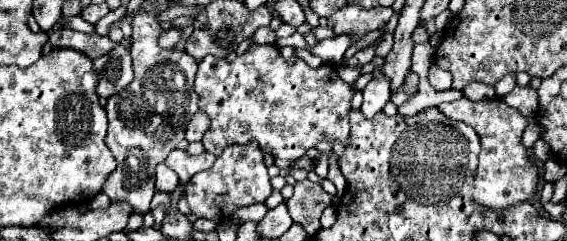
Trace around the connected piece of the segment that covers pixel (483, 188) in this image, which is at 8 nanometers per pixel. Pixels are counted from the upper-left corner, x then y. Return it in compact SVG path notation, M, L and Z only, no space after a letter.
M467 97L439 105L443 115L453 121L463 121L471 125L477 135L481 137L481 153L479 153L479 167L475 173L473 195L471 199L483 207L491 207L495 211L507 209L515 203L531 201L539 187L539 163L535 157L529 155L529 149L523 145L521 137L527 125L527 119L513 107L509 107L503 99L483 99L471 101Z

